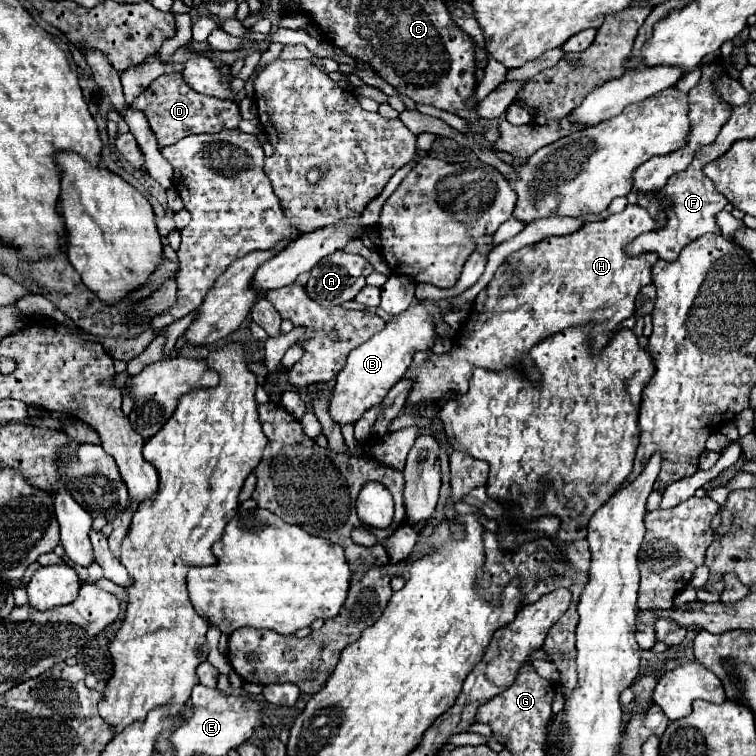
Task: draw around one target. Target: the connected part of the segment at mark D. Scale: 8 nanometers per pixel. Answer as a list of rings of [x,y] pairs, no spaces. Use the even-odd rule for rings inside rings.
[[[182,73],[160,75],[150,87],[150,91],[140,93],[134,101],[134,109],[142,109],[146,119],[158,139],[160,147],[172,145],[192,133],[218,133],[224,129],[236,129],[240,123],[240,109],[234,101],[222,101],[216,97],[200,95],[184,81]],[[142,105],[142,107],[140,107]]]

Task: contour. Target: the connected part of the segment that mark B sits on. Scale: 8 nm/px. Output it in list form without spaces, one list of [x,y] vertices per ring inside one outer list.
[[[414,301],[404,313],[396,315],[394,321],[386,323],[384,331],[376,333],[372,339],[350,351],[346,367],[336,377],[336,387],[330,399],[328,413],[338,425],[354,425],[364,411],[374,405],[380,405],[392,385],[396,385],[406,369],[412,363],[412,355],[416,351],[428,351],[434,345],[436,329],[426,313],[422,301]]]

